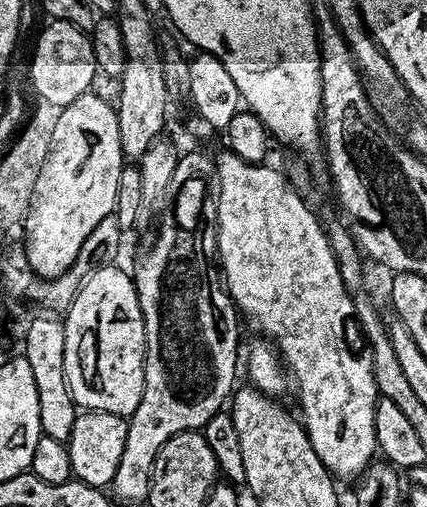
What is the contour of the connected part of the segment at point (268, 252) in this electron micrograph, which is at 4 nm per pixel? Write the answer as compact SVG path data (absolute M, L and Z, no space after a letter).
M228 147L215 152L214 160L218 177L215 224L226 287L235 305L273 342L293 386L298 386L301 418L316 457L320 457L331 476L353 480L370 466L378 451L374 410L380 396L369 358L361 359L346 348L346 318L354 315L354 304L342 284L326 232L317 214L291 189L279 168L248 163Z

